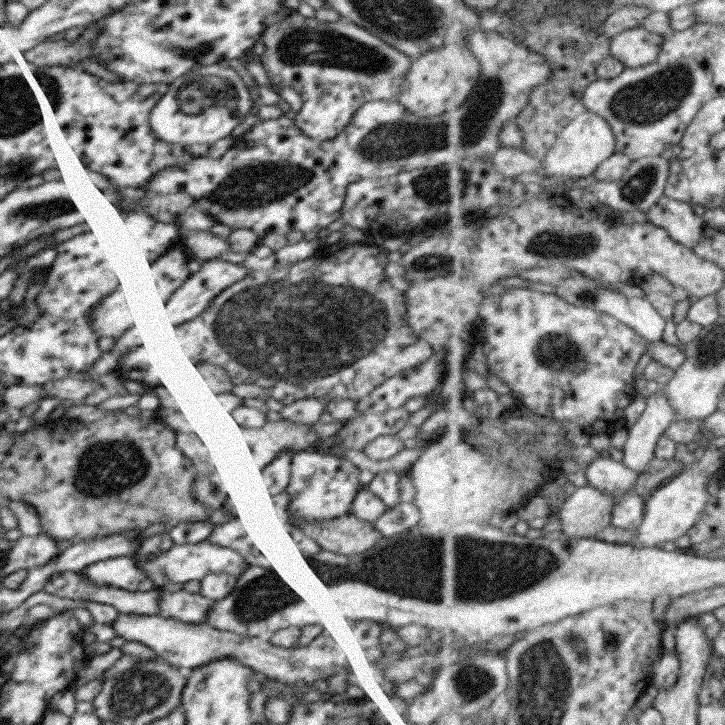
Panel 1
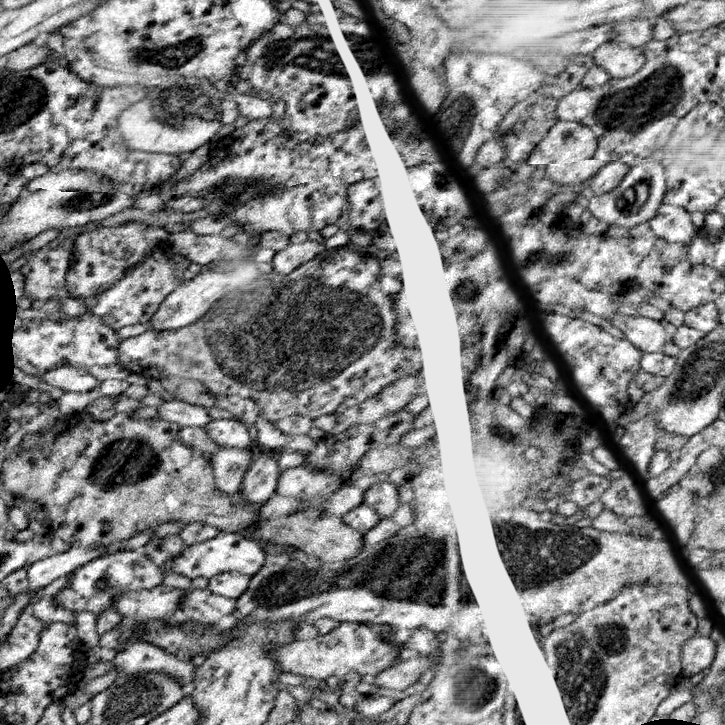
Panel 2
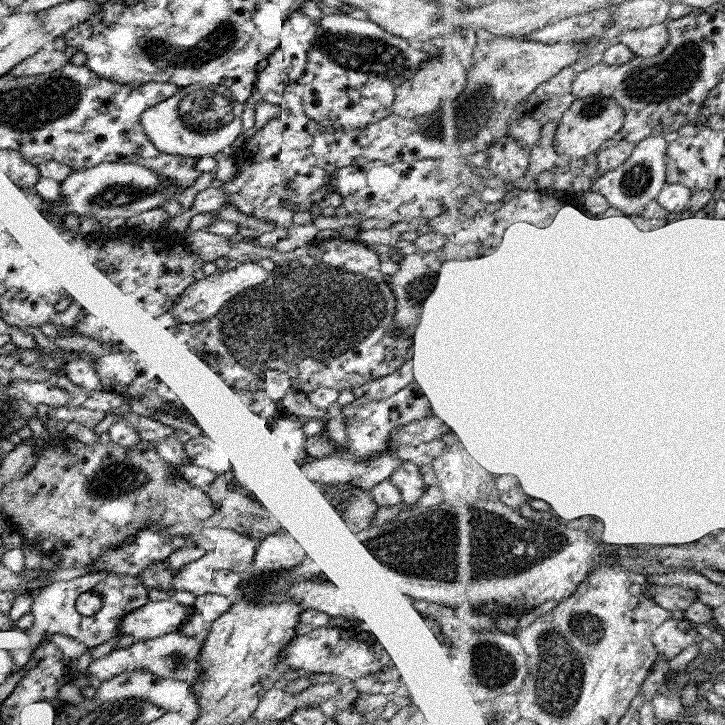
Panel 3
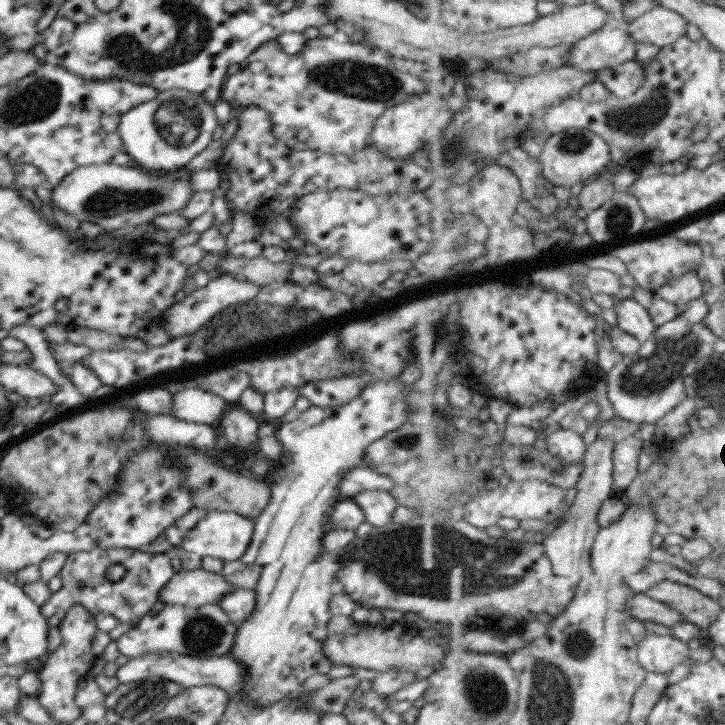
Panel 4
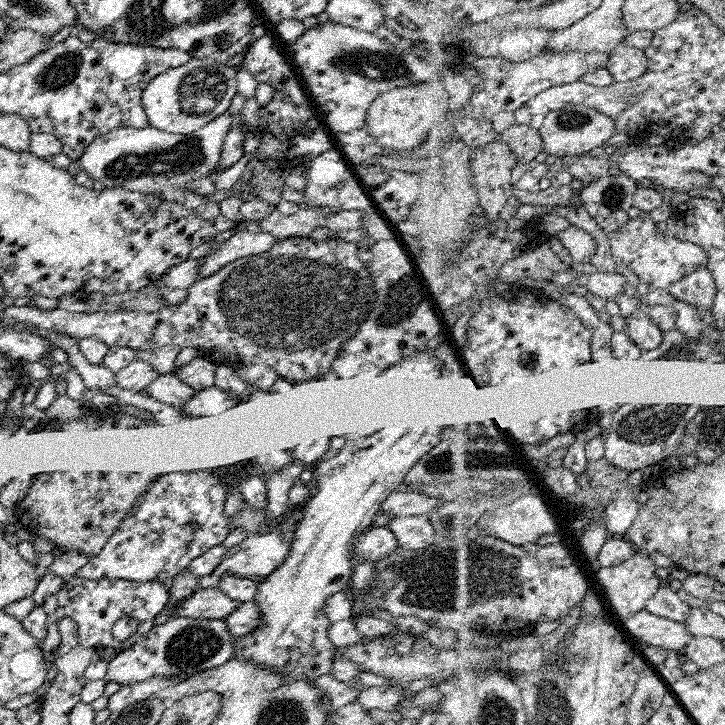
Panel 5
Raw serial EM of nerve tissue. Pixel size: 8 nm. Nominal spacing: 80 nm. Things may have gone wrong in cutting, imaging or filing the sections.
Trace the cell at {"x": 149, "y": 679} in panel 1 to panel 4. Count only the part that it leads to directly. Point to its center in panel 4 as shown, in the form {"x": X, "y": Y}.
{"x": 131, "y": 704}

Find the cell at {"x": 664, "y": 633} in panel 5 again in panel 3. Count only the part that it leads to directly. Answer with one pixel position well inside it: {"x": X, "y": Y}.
{"x": 714, "y": 594}

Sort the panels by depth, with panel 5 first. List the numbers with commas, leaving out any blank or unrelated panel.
5, 4, 3, 2, 1

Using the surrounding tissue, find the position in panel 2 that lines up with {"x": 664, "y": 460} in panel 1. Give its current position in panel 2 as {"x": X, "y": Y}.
{"x": 663, "y": 470}

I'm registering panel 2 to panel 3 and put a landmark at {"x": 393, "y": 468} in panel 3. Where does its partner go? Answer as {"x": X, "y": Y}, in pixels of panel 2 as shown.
{"x": 374, "y": 496}

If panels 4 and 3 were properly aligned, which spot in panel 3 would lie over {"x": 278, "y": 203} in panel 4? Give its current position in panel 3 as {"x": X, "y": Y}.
{"x": 303, "y": 172}

